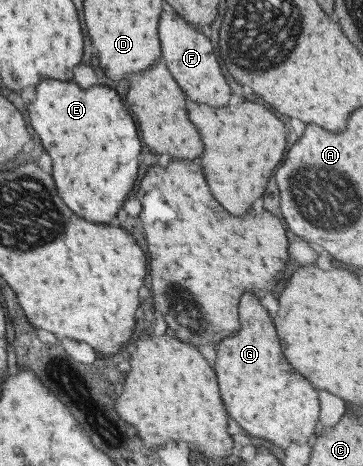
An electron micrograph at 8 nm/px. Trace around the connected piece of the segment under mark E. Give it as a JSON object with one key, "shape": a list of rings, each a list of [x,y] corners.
{"shape":[[[45,78],[36,90],[36,100],[30,103],[28,111],[30,126],[40,136],[44,150],[52,158],[52,178],[56,182],[56,190],[64,204],[82,216],[88,222],[112,222],[112,218],[120,212],[124,200],[128,198],[134,182],[138,178],[138,156],[140,156],[140,138],[138,128],[122,104],[116,90],[106,86],[92,86],[82,89],[76,81],[56,82]]]}

